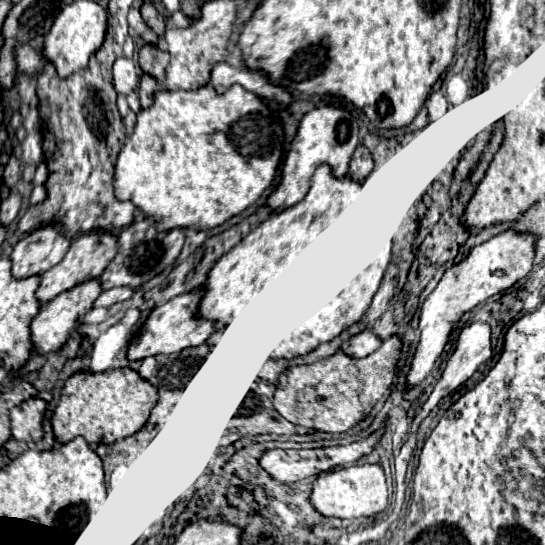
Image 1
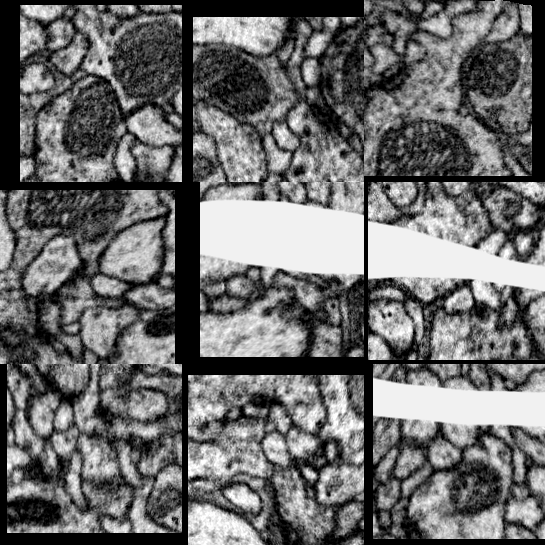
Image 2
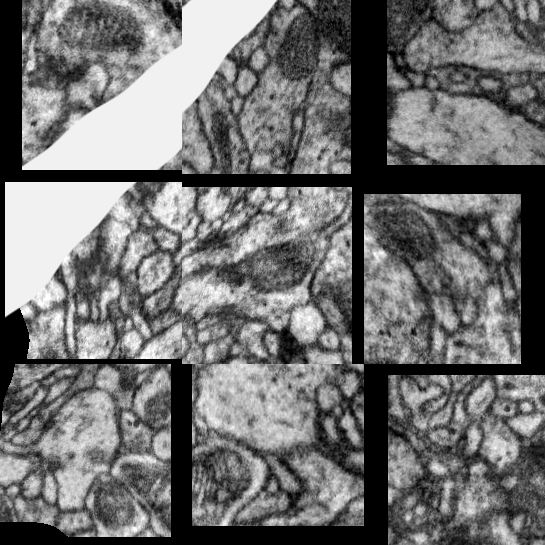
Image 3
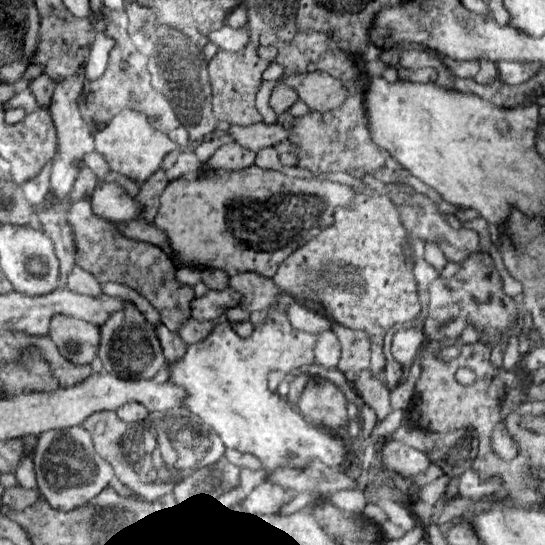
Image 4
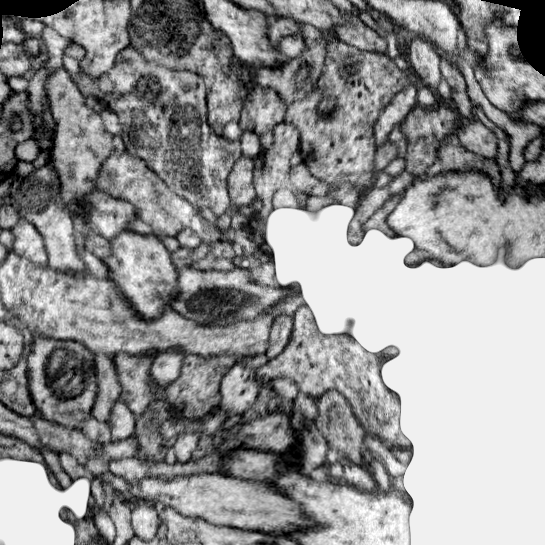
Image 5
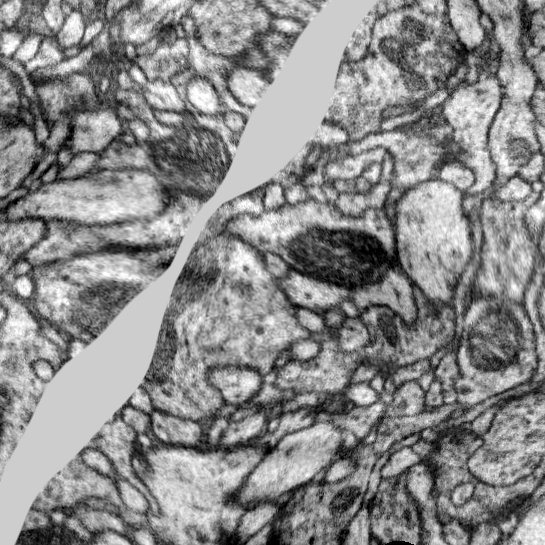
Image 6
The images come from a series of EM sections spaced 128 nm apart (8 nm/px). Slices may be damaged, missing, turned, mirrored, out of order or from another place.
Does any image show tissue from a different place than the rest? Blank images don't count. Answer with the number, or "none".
1

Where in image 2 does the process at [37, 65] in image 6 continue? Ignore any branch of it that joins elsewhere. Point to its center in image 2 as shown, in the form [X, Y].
[334, 487]

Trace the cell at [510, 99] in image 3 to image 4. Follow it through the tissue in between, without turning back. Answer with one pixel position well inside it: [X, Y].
[487, 73]

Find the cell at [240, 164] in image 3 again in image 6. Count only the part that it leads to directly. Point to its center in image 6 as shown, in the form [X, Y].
[408, 58]

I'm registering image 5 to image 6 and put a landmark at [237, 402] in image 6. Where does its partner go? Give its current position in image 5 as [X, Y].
[341, 433]

